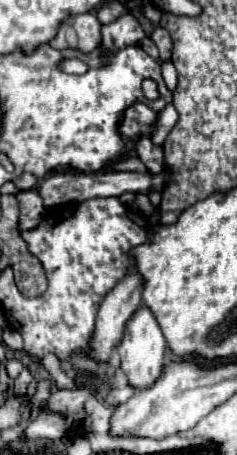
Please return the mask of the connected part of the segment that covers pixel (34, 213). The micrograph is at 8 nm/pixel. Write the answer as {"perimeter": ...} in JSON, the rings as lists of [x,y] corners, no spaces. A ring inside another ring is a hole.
{"perimeter":[[[29,189],[29,191],[21,191],[17,193],[19,205],[21,205],[21,217],[19,217],[19,229],[33,229],[39,225],[41,215],[45,211],[43,207],[43,199],[37,193],[37,189]]]}

